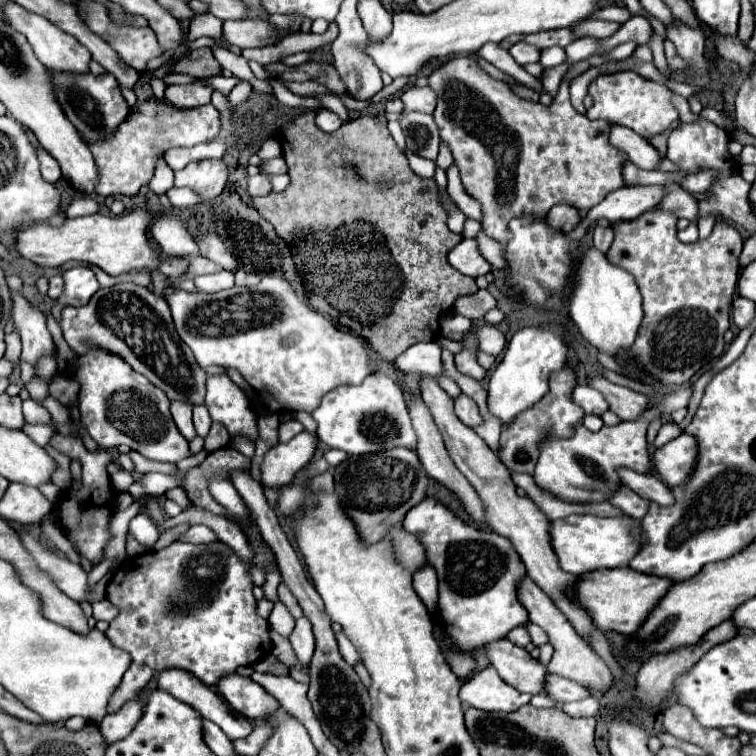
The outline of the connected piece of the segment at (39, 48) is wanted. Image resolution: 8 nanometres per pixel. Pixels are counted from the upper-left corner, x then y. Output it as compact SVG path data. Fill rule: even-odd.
M10 2L2 12L4 12L6 20L10 22L10 26L14 26L18 32L22 32L28 38L34 54L38 56L38 60L46 68L58 70L58 72L64 72L64 74L88 74L90 72L88 70L88 64L92 60L90 52L74 36L70 36L70 34L62 32L60 28L56 28L50 20L46 20L46 18L42 18L38 14L26 12L22 6L18 6L14 2Z

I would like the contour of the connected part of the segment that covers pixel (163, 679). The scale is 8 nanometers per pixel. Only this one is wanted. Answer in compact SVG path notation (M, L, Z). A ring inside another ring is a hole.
M186 670L160 672L158 688L174 696L176 700L190 704L194 710L200 712L202 718L218 724L230 740L246 738L246 734L252 732L252 726L248 726L248 718L236 718L230 706L210 686L204 686Z

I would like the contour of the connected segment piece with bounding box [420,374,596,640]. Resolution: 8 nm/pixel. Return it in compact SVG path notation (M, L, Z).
M422 374L420 376L420 390L422 390L422 400L426 402L426 406L432 412L432 418L438 426L438 430L444 436L444 444L446 450L450 454L450 458L454 460L454 464L458 466L458 470L466 476L466 480L474 486L474 490L478 492L478 496L482 496L482 502L486 504L486 516L490 516L490 528L508 538L514 546L514 550L520 554L524 566L526 566L526 574L554 600L554 604L566 614L566 618L570 620L570 624L576 628L576 632L588 640L588 634L596 628L590 620L590 616L578 608L574 602L570 602L566 598L566 588L576 580L574 576L570 576L568 572L562 572L562 568L558 566L558 560L554 556L554 550L550 548L550 534L548 534L548 524L550 520L546 518L546 514L528 498L520 498L516 494L516 486L508 476L506 466L498 460L498 456L494 456L494 452L490 452L490 448L486 446L486 442L476 436L466 424L462 424L458 420L458 416L454 414L454 404L452 398L438 386L436 378Z

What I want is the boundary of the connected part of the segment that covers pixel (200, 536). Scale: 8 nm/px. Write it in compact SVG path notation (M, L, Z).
M190 526L190 530L184 532L178 540L180 542L190 542L190 544L208 544L208 542L214 542L216 536L206 526Z

